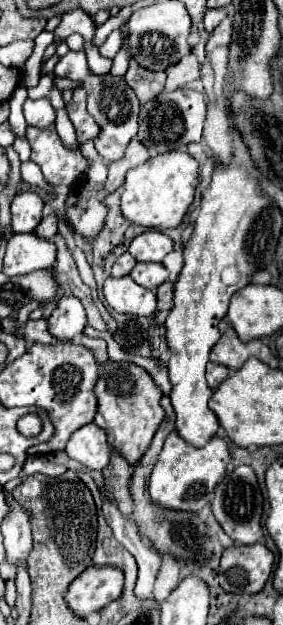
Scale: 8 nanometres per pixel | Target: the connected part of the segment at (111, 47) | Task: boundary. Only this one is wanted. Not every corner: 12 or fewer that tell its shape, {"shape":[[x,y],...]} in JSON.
{"shape":[[112,31],[104,45],[100,55],[114,59],[124,43],[122,31]]}

